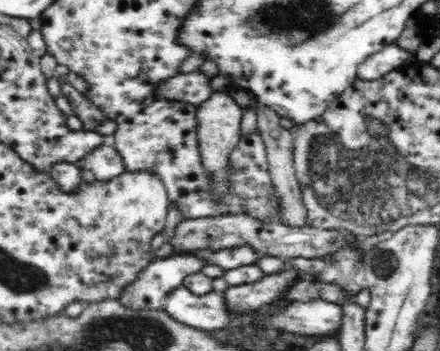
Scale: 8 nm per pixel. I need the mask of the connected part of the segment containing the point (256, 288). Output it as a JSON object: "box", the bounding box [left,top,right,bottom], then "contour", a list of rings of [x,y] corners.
{"box":[223,264,300,314],"contour":[[[286,264],[288,269],[279,273],[264,275],[262,279],[250,284],[230,286],[223,292],[228,313],[248,314],[273,304],[300,281],[297,269]]]}

